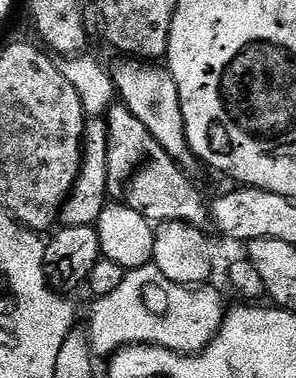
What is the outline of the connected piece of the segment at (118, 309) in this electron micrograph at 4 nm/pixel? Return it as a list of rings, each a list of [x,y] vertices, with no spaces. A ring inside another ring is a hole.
[[[155,264],[125,272],[122,287],[118,287],[114,295],[98,297],[91,302],[92,318],[86,324],[86,332],[92,342],[93,354],[97,358],[108,359],[128,345],[157,345],[175,353],[199,355],[216,338],[216,332],[220,329],[226,312],[223,295],[216,289],[208,288],[174,283],[166,279],[166,275],[162,275],[162,271],[158,271]]]

